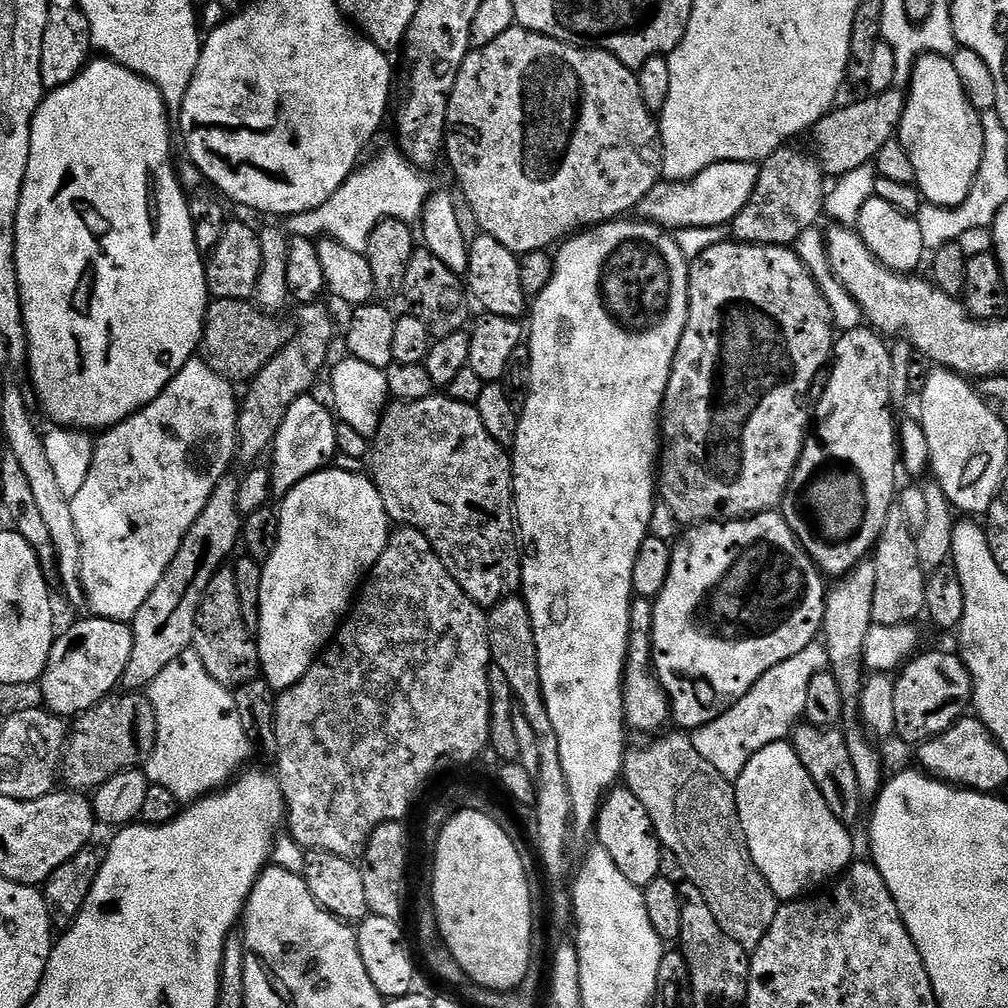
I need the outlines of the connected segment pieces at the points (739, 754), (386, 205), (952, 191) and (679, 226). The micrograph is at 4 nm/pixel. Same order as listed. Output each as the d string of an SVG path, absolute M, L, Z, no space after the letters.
M815 640L794 658L788 658L768 670L722 715L706 726L691 731L692 745L710 766L714 766L723 777L735 781L746 764L768 745L785 741L803 719L806 708L807 691L815 673L829 669L829 652L823 641Z
M399 150L384 152L366 164L357 167L347 182L334 194L330 194L326 202L322 202L322 206L287 217L287 231L292 236L301 236L307 240L337 240L342 242L342 246L346 246L346 250L367 253L374 226L378 226L383 220L411 221L412 200L407 192L427 193L430 188L427 178L424 177L427 175L421 169L415 168Z
M928 52L918 57L912 67L911 83L906 88L906 103L900 119L898 139L906 154L910 154L910 163L914 165L916 175L915 185L927 203L937 204L940 208L957 208L966 202L978 174L978 166L982 166L984 135L980 117L981 113L970 102L962 86L962 78L958 78L958 70L954 70L949 57Z
M727 160L702 170L693 180L658 183L642 198L639 219L669 230L711 230L731 225L742 206L750 202L759 173L753 161Z

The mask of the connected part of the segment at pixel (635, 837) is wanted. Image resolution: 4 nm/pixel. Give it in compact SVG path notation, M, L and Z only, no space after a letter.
M617 786L604 798L600 812L596 815L594 836L597 836L599 847L604 849L604 855L614 858L614 866L634 886L641 890L654 882L660 876L660 853L662 845L656 837L654 822L650 822L650 813L646 806L638 802L638 798L627 788Z

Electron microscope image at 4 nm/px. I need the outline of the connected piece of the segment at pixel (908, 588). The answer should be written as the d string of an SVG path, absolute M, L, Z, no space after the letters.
M897 502L893 504L890 514L886 518L886 526L878 538L876 547L871 553L870 562L874 566L874 610L872 623L882 626L898 626L919 621L919 616L924 612L926 602L926 573L918 562L918 546L916 533L912 531L910 522L906 522L906 514Z

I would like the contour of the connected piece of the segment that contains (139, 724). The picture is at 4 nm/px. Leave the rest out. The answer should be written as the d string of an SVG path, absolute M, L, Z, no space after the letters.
M113 694L105 700L99 700L93 708L81 712L75 717L70 728L70 739L64 749L64 759L61 763L59 775L69 789L74 792L87 793L102 786L114 774L122 774L122 770L130 770L147 765L150 754L156 745L156 715L154 706L144 694Z

